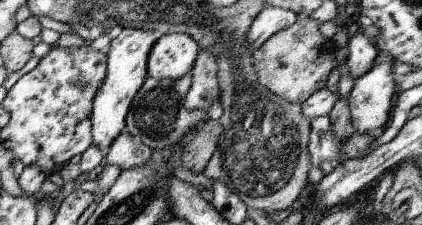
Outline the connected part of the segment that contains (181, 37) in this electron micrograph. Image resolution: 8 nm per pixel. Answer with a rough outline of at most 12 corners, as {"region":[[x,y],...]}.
{"region":[[187,34],[160,35],[148,77],[192,72],[199,45]]}

